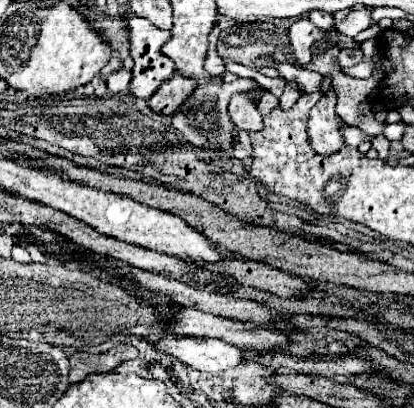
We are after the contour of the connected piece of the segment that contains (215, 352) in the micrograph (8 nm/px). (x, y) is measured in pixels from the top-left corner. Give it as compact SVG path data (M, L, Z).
M162 338L154 346L202 372L222 372L246 360L246 354L238 346L216 338Z

